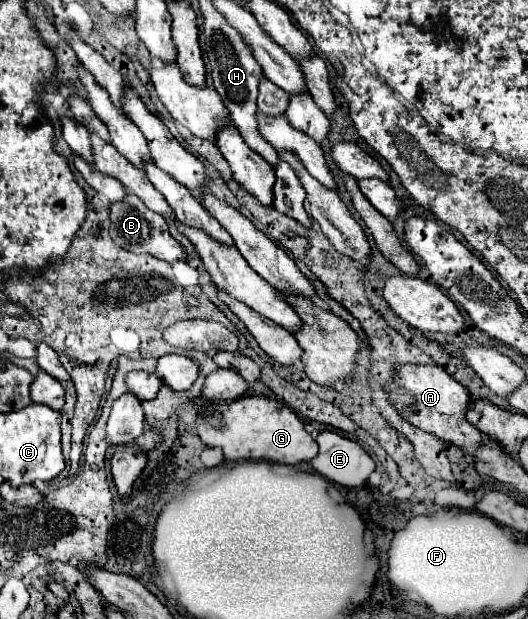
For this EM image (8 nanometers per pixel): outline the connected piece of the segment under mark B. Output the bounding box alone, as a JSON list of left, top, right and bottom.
[109,195,187,263]

